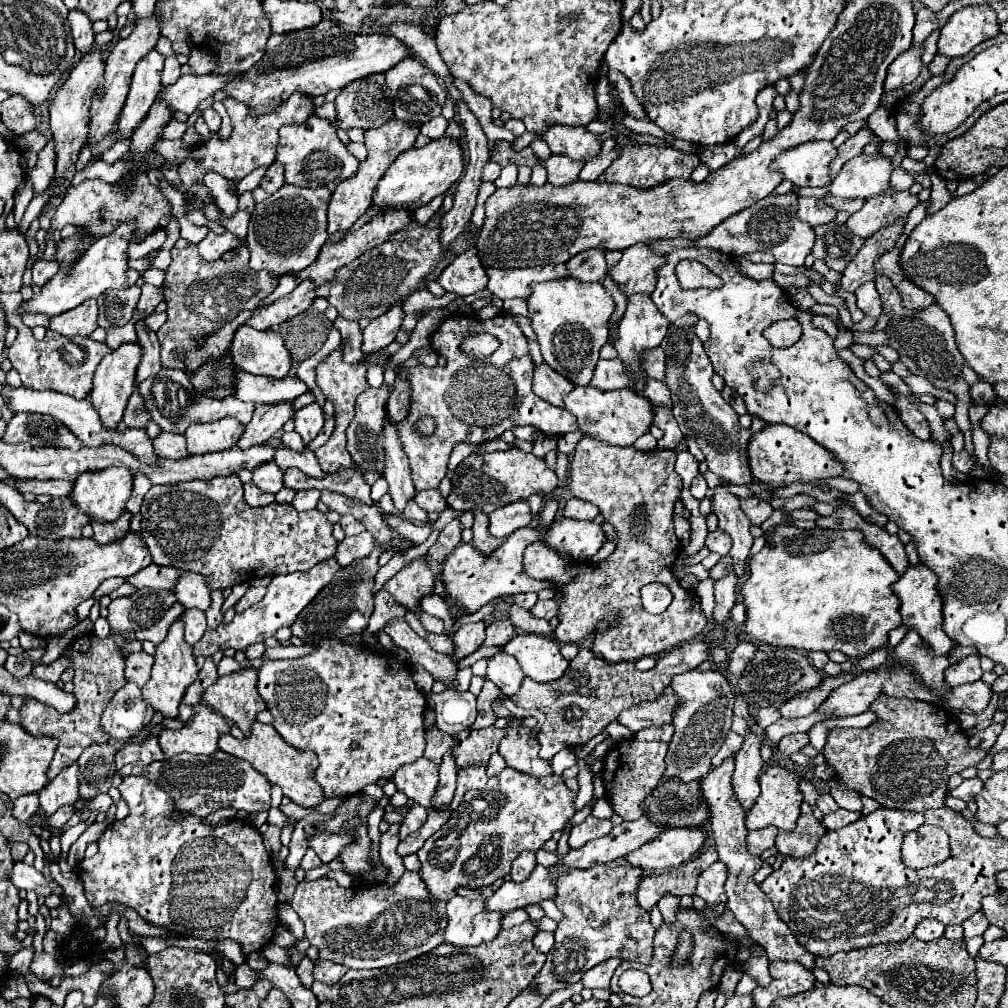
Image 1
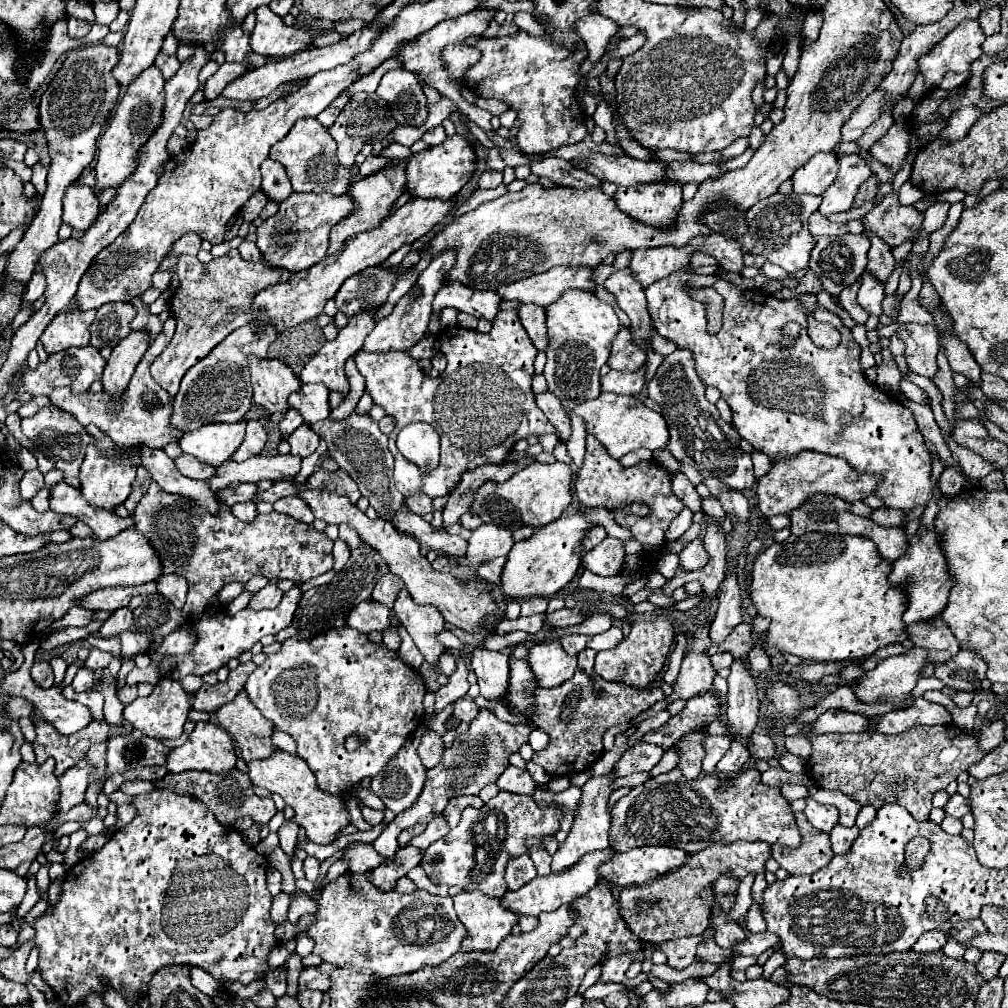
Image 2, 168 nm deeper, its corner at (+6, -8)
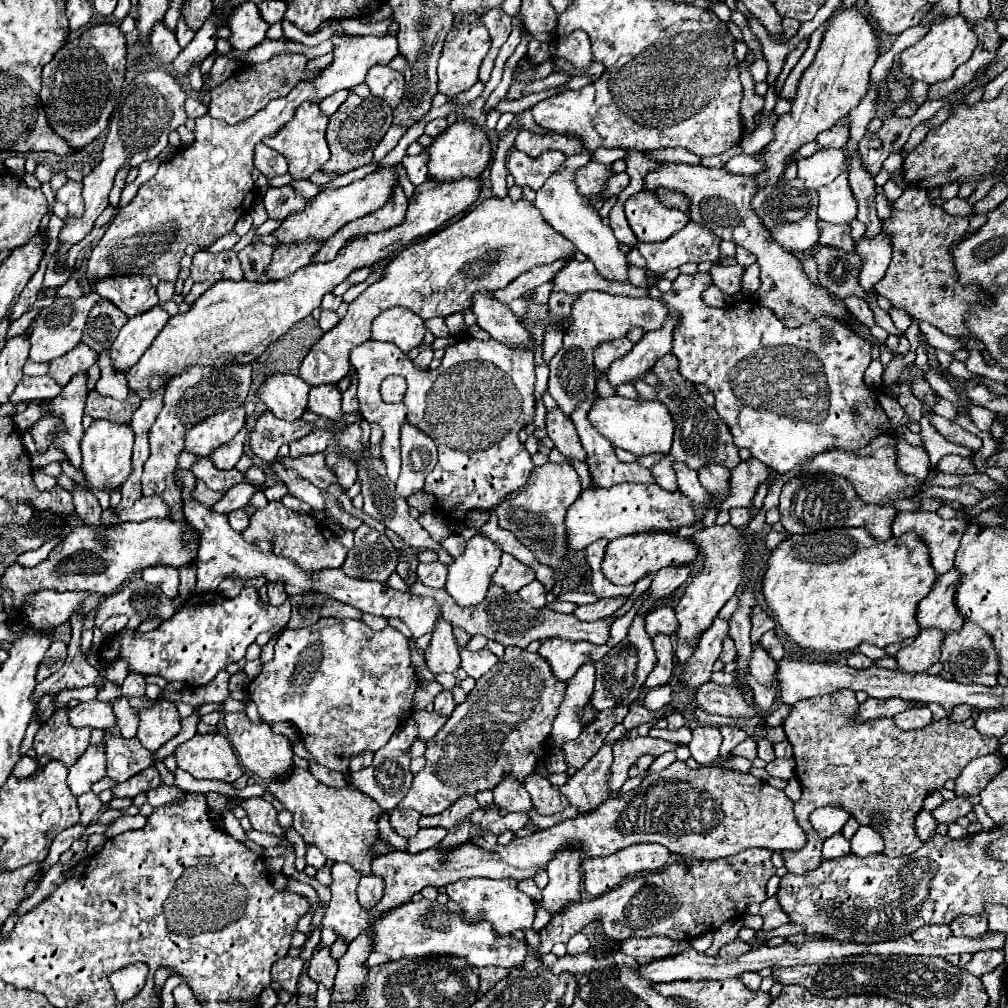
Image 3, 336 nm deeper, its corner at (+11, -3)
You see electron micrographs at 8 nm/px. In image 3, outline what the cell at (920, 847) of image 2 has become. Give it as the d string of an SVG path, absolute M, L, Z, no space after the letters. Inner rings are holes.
M844 689L842 692L830 694L830 696L820 696L820 698L810 698L810 700L800 700L794 704L792 712L784 720L782 728L786 732L786 738L794 746L794 760L796 760L796 778L802 784L802 798L794 802L794 812L798 824L804 828L808 842L802 850L784 850L784 866L792 874L806 874L810 870L816 870L820 866L822 858L823 840L819 839L818 833L812 830L808 822L808 814L814 808L826 806L826 804L840 804L846 812L852 812L856 816L858 824L868 824L870 816L874 812L886 814L886 828L882 830L884 838L884 854L886 856L906 856L916 852L922 846L920 836L916 834L916 814L922 810L924 798L932 790L942 790L944 782L948 778L956 778L960 770L974 758L986 756L998 750L998 738L988 738L982 736L974 728L974 720L966 722L950 722L948 718L936 720L930 726L922 730L910 730L902 732L896 728L892 718L880 718L864 724L854 724L852 718L858 711L859 702L856 699L855 692L850 689Z

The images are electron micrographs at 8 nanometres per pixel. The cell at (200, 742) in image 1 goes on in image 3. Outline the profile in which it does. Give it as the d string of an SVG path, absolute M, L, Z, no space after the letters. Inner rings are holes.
M220 732L196 734L178 746L174 756L178 768L190 772L194 778L214 778L232 784L242 774L232 746Z

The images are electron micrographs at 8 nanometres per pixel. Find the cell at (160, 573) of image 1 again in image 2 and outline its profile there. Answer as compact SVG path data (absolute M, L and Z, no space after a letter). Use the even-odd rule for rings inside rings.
M145 583L141 587L107 587L107 589L97 589L89 593L79 607L87 611L117 611L121 607L127 607L131 597L135 595L149 595L155 593L157 587L155 583Z

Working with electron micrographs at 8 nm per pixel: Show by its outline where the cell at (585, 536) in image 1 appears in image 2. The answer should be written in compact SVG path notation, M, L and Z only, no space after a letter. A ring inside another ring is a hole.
M609 537L601 545L597 545L593 551L587 551L583 555L583 563L589 571L601 575L601 577L615 577L621 573L625 563L625 547L623 541Z

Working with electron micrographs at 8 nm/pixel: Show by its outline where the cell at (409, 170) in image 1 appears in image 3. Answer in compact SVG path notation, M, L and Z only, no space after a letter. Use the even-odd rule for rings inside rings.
M456 122L448 126L442 134L438 134L430 146L424 148L428 154L428 174L438 182L456 182L462 178L478 178L492 158L490 140L484 128L474 126L470 122Z

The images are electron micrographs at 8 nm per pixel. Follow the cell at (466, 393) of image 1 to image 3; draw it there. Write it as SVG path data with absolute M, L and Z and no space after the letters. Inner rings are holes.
M472 336L458 338L454 344L444 348L442 364L436 370L418 370L408 354L404 354L392 342L376 342L366 340L364 344L352 348L350 364L356 368L358 380L358 400L360 400L360 414L368 422L376 422L384 430L382 438L382 458L386 462L386 472L392 482L398 480L400 474L400 424L412 422L414 426L422 428L438 446L438 464L428 474L424 490L436 496L436 509L450 522L464 520L464 514L474 508L488 510L500 502L512 490L524 486L532 468L532 458L526 452L524 444L518 440L518 432L532 424L536 412L536 398L534 398L534 354L526 346L506 346L498 340L476 340ZM398 374L404 376L408 382L408 390L402 402L386 404L380 398L380 384L386 376Z

